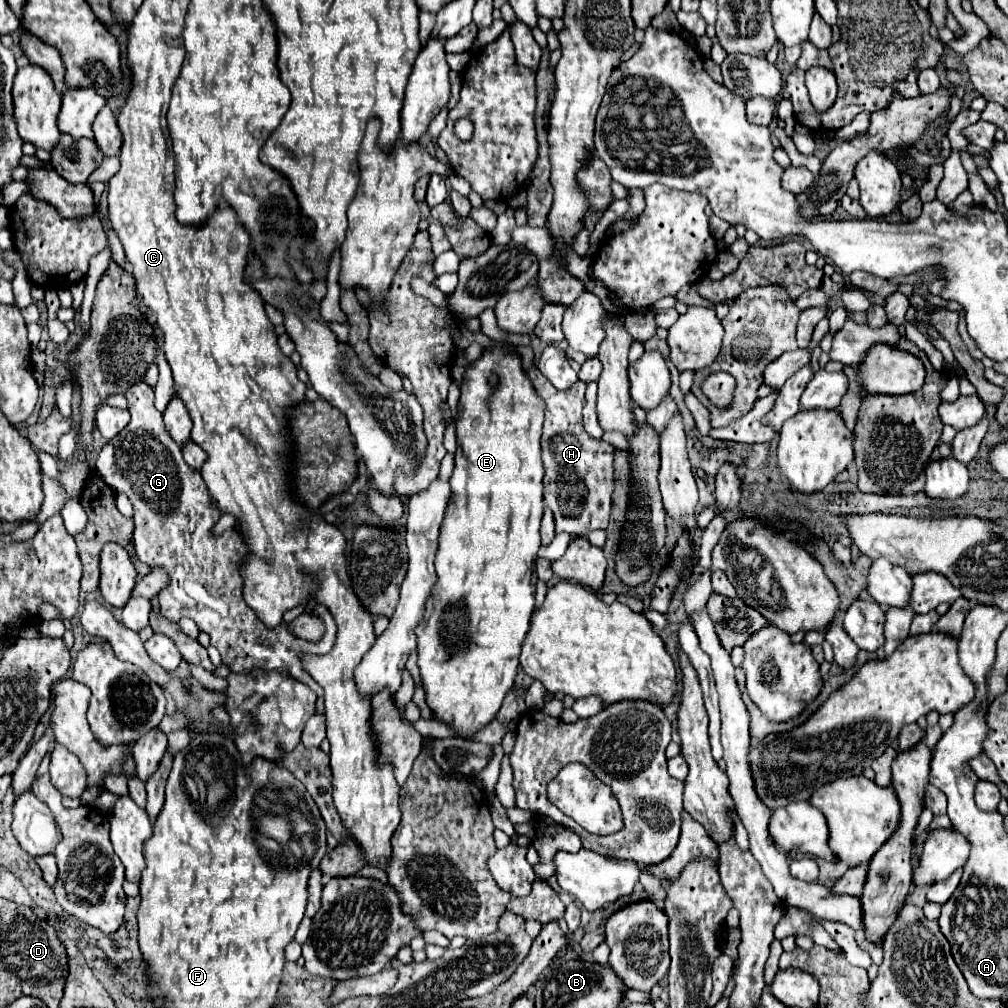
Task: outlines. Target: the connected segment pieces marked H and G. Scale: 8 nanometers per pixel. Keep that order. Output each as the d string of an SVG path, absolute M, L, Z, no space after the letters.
M527 371L535 391L545 399L545 423L543 423L543 465L545 465L545 505L555 515L557 533L571 533L587 537L589 531L607 529L611 515L611 495L613 495L613 453L615 447L603 439L593 439L583 429L583 399L585 383L575 383L573 387L559 391L549 383L541 371Z
M137 381L125 395L129 399L131 421L99 451L95 467L109 487L127 493L133 503L133 541L139 561L147 563L151 569L165 567L169 575L169 587L159 595L161 615L173 623L181 617L193 619L201 631L211 635L211 645L219 649L223 663L229 665L233 673L251 673L253 669L287 671L321 697L323 689L303 671L299 653L327 653L335 641L335 621L329 619L329 629L319 641L283 645L283 631L271 631L257 619L241 595L243 581L237 563L237 557L245 553L241 537L237 531L213 535L212 527L221 513L211 505L201 473L185 463L181 447L177 447L169 431L165 431L163 413L153 405L153 387L145 381Z

